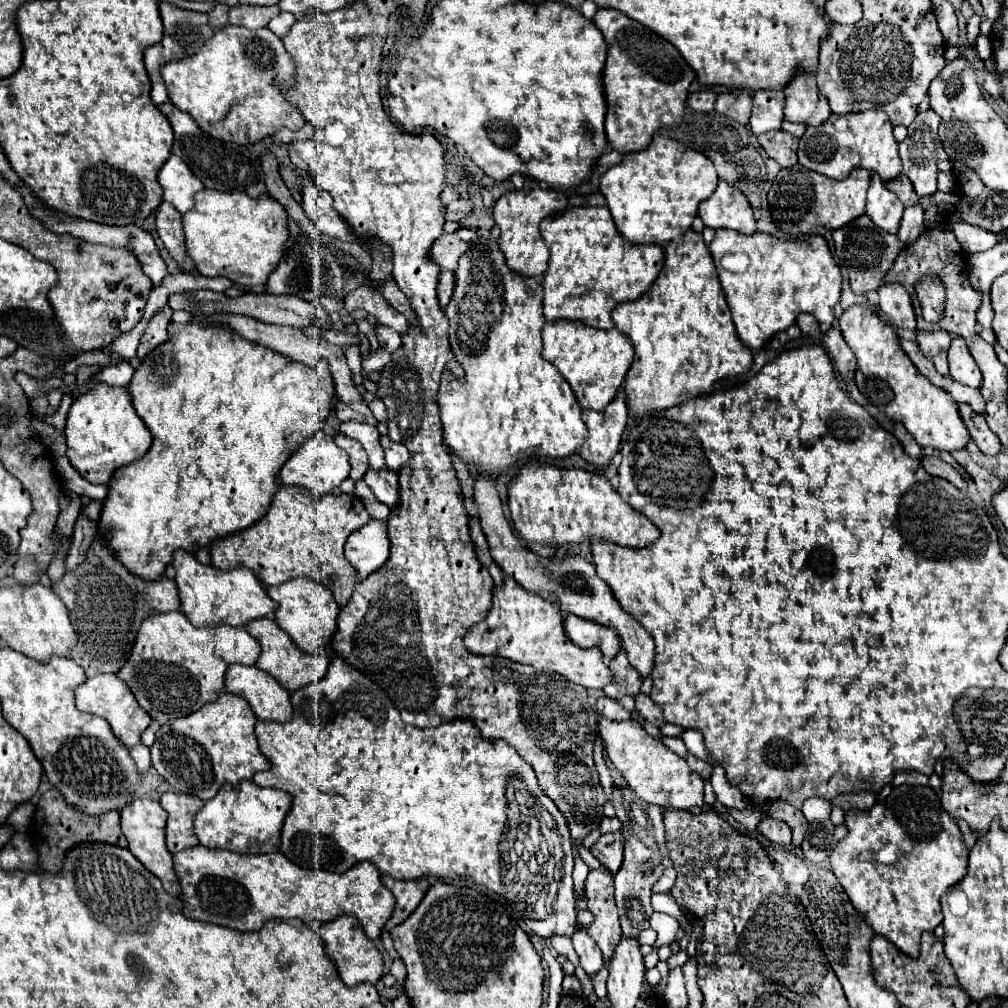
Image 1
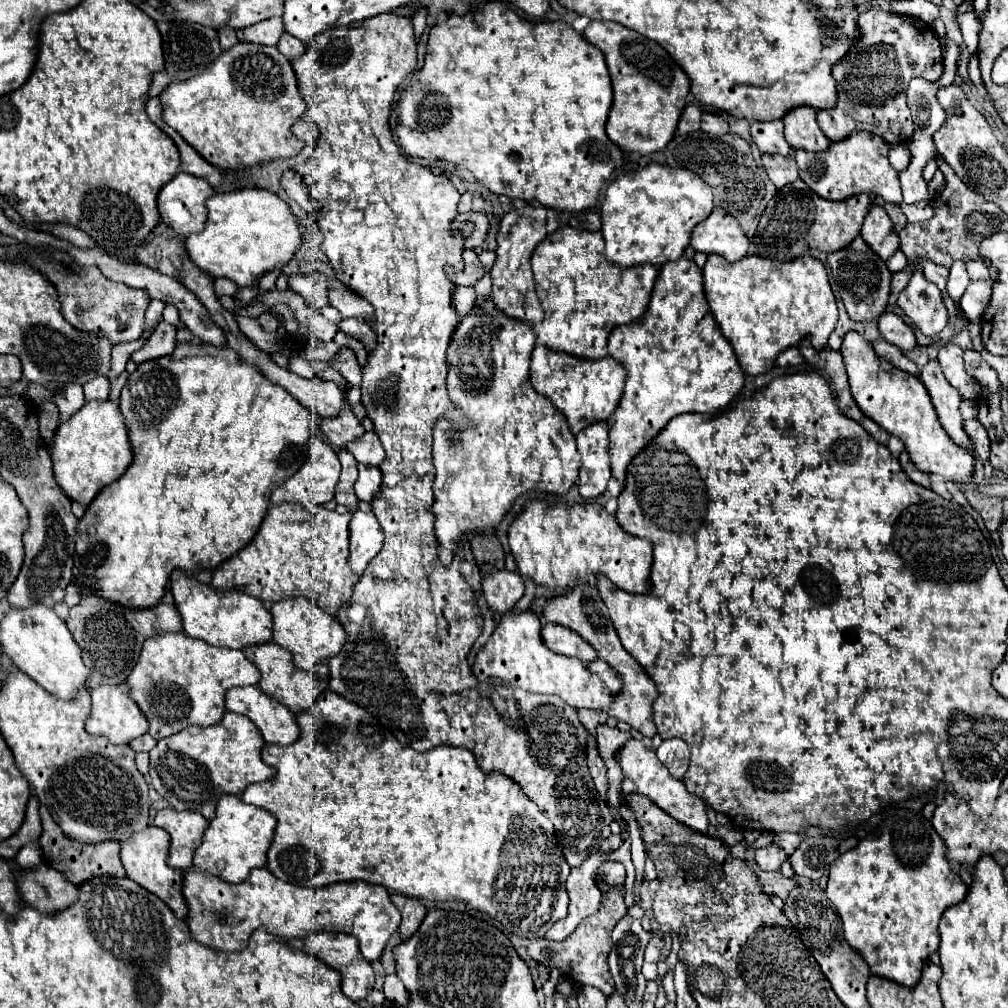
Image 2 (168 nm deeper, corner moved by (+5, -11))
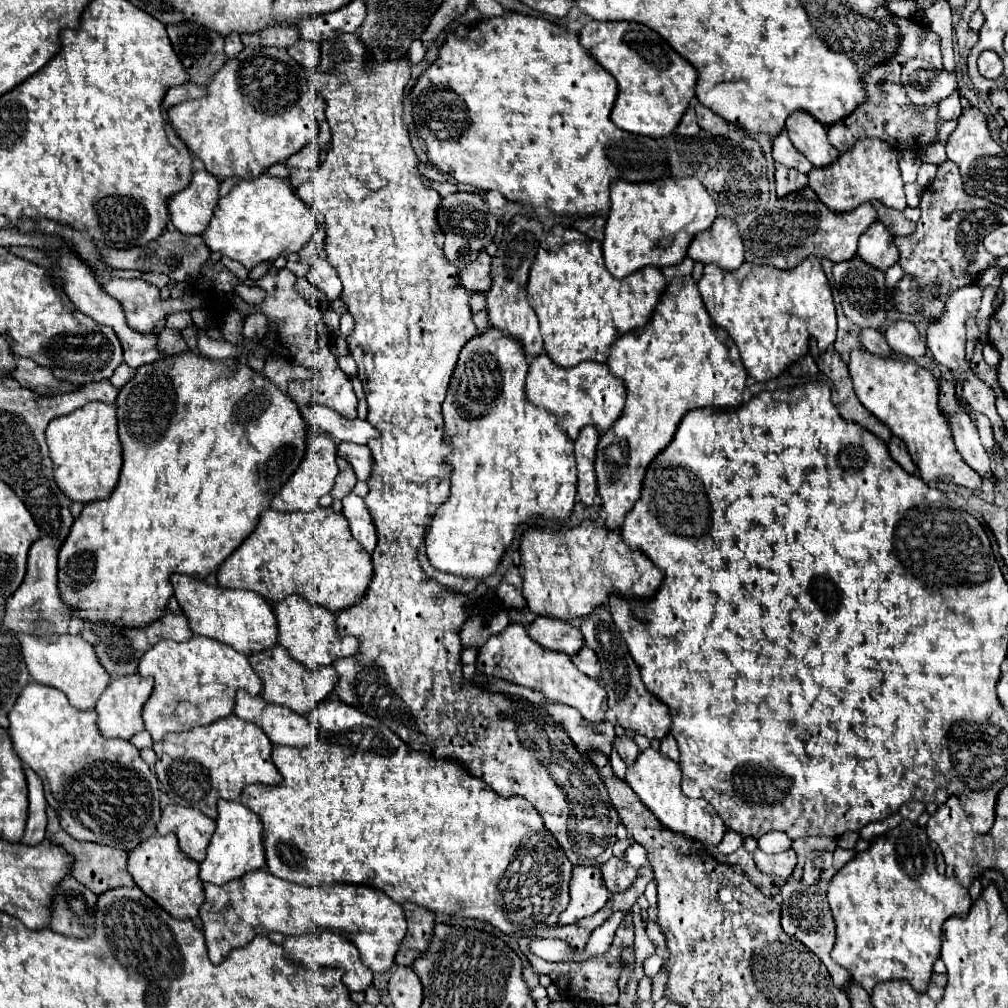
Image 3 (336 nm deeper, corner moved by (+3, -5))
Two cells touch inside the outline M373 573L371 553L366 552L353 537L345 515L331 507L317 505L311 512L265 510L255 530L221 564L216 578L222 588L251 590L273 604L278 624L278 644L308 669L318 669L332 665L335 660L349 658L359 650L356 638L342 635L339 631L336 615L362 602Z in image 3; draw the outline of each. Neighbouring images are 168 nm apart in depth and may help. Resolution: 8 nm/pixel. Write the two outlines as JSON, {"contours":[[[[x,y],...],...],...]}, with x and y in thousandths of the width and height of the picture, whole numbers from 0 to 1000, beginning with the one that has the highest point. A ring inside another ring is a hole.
{"contours":[[[[314,501],[309,508],[263,506],[253,526],[219,560],[214,573],[220,583],[249,585],[268,599],[294,589],[334,610],[359,597],[370,568],[368,549],[350,533],[342,511]]],[[[299,590],[285,591],[271,599],[276,619],[276,639],[281,641],[289,653],[302,659],[306,664],[329,660],[332,655],[346,653],[356,645],[356,637],[350,631],[339,630],[333,618],[333,610],[327,605],[305,596]]]]}

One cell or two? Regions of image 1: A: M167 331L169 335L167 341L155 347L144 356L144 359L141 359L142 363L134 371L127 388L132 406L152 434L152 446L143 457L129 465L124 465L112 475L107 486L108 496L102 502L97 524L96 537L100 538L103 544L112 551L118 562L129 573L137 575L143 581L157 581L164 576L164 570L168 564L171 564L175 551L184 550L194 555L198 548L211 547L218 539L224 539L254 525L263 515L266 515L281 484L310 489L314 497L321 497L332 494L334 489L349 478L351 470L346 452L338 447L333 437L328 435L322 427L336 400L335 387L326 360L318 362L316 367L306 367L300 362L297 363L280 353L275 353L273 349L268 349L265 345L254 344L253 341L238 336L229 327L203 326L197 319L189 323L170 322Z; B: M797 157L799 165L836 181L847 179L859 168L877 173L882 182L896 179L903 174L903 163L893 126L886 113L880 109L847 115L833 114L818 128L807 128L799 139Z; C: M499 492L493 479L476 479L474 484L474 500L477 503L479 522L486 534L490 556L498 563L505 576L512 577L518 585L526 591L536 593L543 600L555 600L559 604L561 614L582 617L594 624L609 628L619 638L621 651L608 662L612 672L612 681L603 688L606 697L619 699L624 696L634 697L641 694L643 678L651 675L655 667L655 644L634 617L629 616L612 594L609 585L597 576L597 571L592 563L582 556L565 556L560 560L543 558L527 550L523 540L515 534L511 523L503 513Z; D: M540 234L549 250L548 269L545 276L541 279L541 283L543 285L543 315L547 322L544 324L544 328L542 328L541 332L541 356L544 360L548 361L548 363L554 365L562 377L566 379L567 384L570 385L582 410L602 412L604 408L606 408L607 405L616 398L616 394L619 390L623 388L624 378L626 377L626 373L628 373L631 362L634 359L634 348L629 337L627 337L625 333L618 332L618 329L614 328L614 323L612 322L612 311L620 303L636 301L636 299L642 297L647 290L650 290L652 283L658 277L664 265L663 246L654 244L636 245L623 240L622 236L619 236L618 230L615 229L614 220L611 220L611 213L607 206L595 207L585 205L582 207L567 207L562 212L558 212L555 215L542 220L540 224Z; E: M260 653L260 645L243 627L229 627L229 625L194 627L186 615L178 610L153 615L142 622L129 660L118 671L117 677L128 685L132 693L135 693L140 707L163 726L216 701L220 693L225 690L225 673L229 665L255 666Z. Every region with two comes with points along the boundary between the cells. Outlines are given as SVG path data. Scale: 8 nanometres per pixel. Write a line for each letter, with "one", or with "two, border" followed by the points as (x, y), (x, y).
A: two, border (321, 427), (285, 461), (279, 470), (278, 477), (281, 483)
B: one
C: two, border (621, 650), (626, 654), (629, 664), (642, 678)
D: two, border (547, 322), (559, 319), (577, 320), (587, 326), (598, 329), (608, 330), (613, 328)
E: one

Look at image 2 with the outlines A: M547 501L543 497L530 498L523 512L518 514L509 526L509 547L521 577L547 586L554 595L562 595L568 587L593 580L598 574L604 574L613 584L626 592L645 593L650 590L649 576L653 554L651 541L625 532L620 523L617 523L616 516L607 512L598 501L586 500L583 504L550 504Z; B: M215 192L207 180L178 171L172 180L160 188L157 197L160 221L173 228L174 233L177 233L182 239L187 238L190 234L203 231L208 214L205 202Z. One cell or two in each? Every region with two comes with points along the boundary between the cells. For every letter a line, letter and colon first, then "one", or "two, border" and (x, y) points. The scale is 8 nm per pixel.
A: one
B: one

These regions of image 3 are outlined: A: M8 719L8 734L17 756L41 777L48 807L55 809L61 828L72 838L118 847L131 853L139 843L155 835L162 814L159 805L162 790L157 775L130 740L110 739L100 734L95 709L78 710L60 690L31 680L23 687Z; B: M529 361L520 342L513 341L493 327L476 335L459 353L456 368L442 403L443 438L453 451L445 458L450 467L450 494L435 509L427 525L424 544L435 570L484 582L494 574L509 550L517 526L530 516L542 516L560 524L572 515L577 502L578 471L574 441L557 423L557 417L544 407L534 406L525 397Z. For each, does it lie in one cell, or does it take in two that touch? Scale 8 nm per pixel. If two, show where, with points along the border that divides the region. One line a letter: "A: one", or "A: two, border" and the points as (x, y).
A: one
B: one

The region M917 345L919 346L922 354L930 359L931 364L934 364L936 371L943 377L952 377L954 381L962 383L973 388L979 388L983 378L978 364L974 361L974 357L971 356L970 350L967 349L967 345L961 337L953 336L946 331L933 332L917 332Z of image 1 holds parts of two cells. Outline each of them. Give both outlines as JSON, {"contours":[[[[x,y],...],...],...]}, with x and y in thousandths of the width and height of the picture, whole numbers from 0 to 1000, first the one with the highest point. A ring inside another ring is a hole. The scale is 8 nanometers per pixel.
{"contours":[[[[938,328],[910,329],[910,342],[915,351],[923,356],[929,368],[936,374],[941,374],[939,349],[944,334]]],[[[945,333],[939,349],[941,374],[946,378],[965,385],[971,385],[975,375],[970,361],[953,334]]]]}

